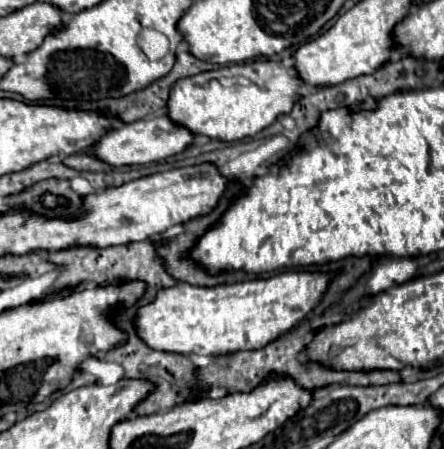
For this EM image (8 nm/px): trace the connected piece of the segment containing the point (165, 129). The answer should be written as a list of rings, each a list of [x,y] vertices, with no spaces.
[[[159,114],[151,120],[137,120],[131,124],[121,122],[111,132],[107,132],[99,140],[95,150],[91,150],[91,152],[97,158],[101,158],[113,166],[149,164],[149,162],[157,162],[157,160],[163,160],[163,158],[169,158],[169,156],[183,152],[187,146],[191,146],[193,138],[195,138],[195,134],[189,128],[185,128],[183,124],[175,124],[167,114]]]

